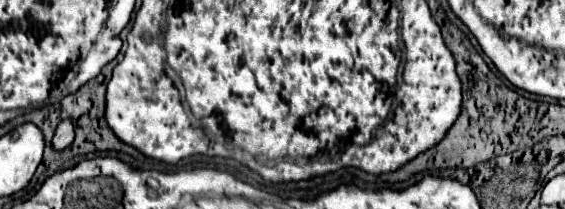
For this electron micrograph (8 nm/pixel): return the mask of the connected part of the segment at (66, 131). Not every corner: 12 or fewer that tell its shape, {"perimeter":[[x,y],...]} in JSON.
{"perimeter":[[60,123],[52,149],[62,151],[74,141],[74,125]]}

